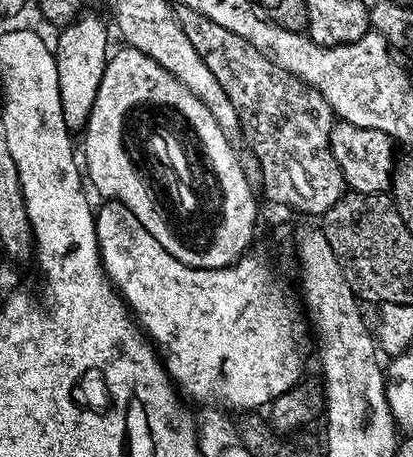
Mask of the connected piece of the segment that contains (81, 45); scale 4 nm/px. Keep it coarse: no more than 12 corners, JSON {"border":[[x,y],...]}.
{"border":[[99,17],[62,26],[53,52],[68,129],[87,124],[107,66]]}

